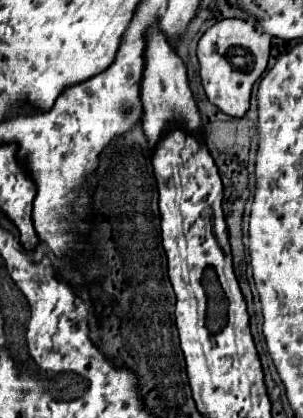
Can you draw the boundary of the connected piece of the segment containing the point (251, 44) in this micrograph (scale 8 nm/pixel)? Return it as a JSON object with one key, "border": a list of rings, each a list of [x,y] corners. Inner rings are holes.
{"border":[[[223,19],[213,27],[209,27],[197,45],[201,83],[209,101],[231,117],[243,117],[245,111],[249,109],[251,89],[267,69],[269,49],[271,49],[271,37],[267,33],[259,33],[253,23],[249,25],[243,19]],[[235,61],[243,63],[235,65]]]}

